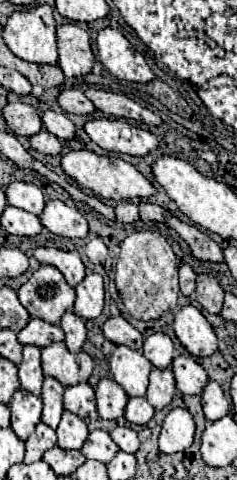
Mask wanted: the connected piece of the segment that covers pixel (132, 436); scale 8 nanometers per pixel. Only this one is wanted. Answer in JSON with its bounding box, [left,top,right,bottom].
[111,426,139,452]

